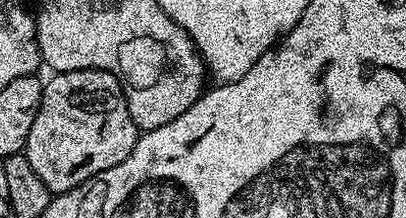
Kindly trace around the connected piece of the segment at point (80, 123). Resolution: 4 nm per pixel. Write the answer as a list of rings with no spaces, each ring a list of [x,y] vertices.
[[[87,68],[86,70],[74,70],[73,72],[58,72],[49,75],[49,77],[49,80],[45,79],[43,81],[44,89],[40,99],[40,109],[34,118],[34,126],[30,126],[30,138],[26,138],[26,146],[22,155],[30,162],[30,166],[34,166],[34,174],[38,174],[38,178],[42,178],[42,182],[46,182],[48,189],[54,194],[59,194],[74,190],[80,184],[85,184],[90,178],[110,170],[110,166],[118,166],[118,162],[125,160],[130,154],[130,150],[134,150],[138,129],[134,118],[130,118],[130,110],[124,97],[124,88],[118,82],[118,78],[114,78],[114,74],[103,72],[97,68]]]

